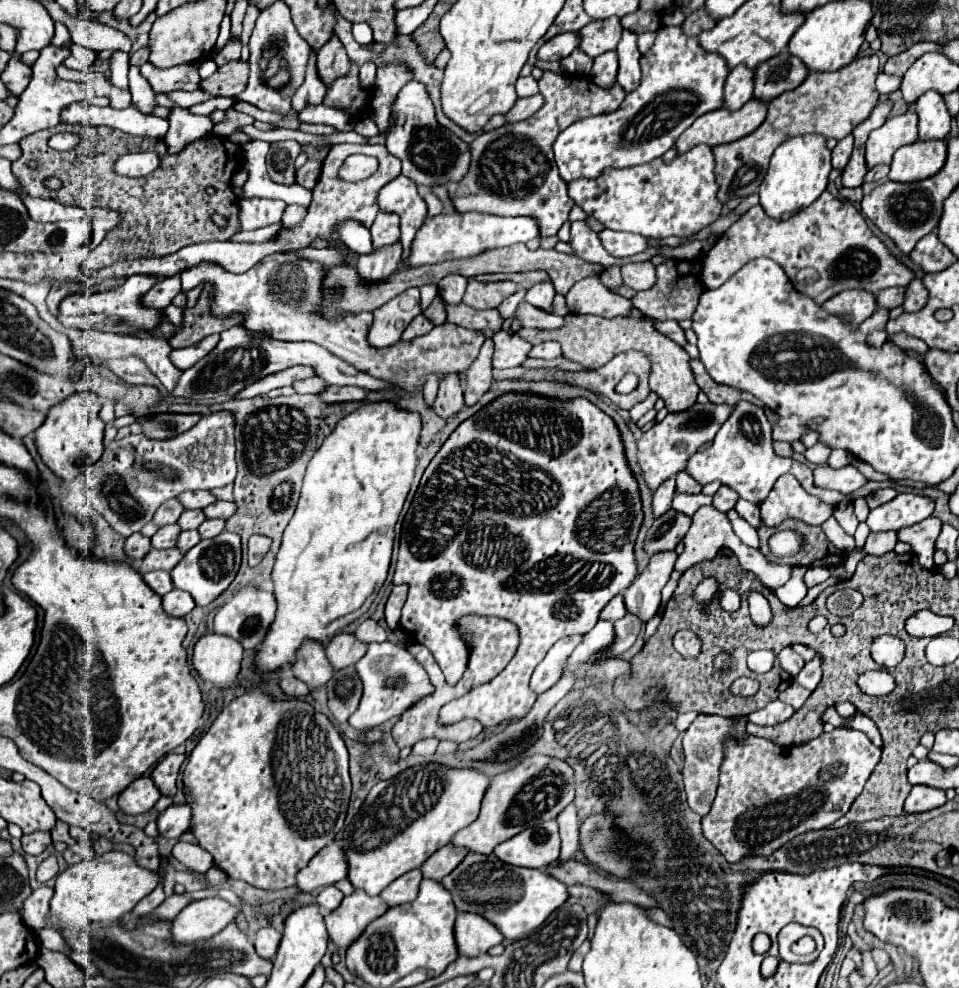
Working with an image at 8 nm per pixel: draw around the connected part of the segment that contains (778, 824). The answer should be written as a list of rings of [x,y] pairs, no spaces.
[[[851,727],[833,729],[831,733],[823,733],[817,739],[793,747],[781,747],[749,733],[745,733],[741,741],[735,735],[727,735],[725,745],[719,789],[709,815],[703,817],[703,833],[729,863],[735,863],[749,853],[769,855],[795,835],[833,825],[861,795],[881,757],[881,749],[875,747],[865,733],[853,731]]]

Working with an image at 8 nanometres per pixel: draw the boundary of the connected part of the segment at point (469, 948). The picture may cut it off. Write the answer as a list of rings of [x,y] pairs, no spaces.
[[[459,913],[455,921],[455,943],[459,955],[479,957],[499,945],[503,935],[499,929],[475,913]]]

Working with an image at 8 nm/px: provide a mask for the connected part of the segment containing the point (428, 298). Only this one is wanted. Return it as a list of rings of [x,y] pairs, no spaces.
[[[427,283],[425,287],[421,287],[421,307],[425,309],[437,295],[439,295],[437,283]]]

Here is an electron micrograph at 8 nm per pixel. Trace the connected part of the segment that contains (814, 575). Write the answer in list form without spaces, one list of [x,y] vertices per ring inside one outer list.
[[[809,567],[804,575],[804,581],[808,588],[812,588],[826,581],[830,577],[829,569],[826,567]]]

